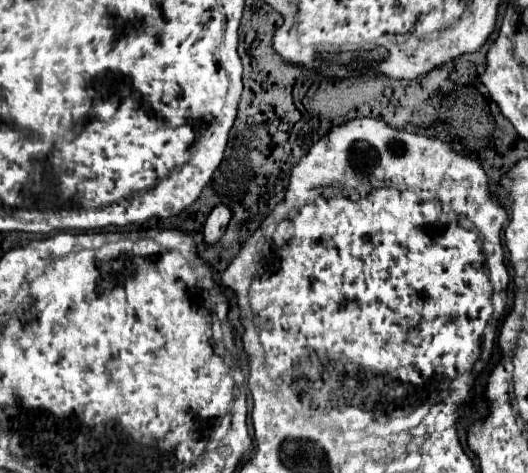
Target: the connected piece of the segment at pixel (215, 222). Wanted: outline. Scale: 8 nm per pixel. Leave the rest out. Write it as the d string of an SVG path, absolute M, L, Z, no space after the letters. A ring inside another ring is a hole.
M224 205L214 207L214 211L208 215L204 223L204 245L218 243L226 231L228 221L230 221L230 209Z

